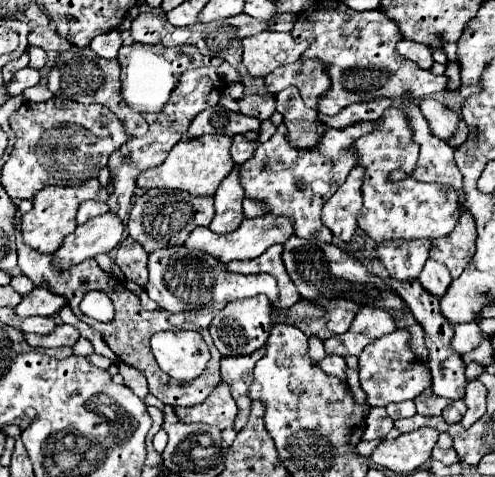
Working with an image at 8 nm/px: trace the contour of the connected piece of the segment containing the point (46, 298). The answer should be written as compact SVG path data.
M35 287L27 297L21 299L21 303L15 307L15 313L19 317L31 317L31 315L55 315L63 305L65 297L53 295L49 289Z

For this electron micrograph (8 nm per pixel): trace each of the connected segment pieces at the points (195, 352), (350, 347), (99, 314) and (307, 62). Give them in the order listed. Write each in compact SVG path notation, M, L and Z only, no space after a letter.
M162 331L155 333L151 339L159 367L176 380L197 378L211 357L207 344L197 331Z
M361 307L355 315L355 321L351 323L351 329L339 337L331 337L325 341L325 349L333 355L359 357L361 351L377 341L379 337L395 331L397 325L393 317L379 307Z
M89 291L81 301L81 311L87 317L93 317L97 321L111 321L113 319L113 303L101 291Z
M299 57L297 63L281 65L279 69L271 71L265 77L269 93L277 95L289 85L299 87L299 93L307 107L315 107L319 103L319 97L331 89L329 73L323 69L323 61L311 61L309 57Z

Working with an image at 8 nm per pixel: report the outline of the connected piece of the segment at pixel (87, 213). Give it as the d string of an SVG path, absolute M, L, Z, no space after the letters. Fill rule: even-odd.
M83 201L79 211L77 211L77 223L83 225L87 219L91 217L97 217L97 215L103 215L107 213L109 207L105 203L99 203L99 201Z

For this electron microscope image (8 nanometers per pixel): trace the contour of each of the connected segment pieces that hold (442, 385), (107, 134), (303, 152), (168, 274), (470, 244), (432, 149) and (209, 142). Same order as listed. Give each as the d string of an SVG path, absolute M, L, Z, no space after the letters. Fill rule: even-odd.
M391 281L391 287L395 287L395 293L399 293L399 297L403 297L403 301L407 303L407 307L411 309L413 317L419 321L419 325L423 327L425 333L425 345L429 349L429 369L433 375L433 391L435 395L441 397L449 397L449 399L461 399L465 395L465 363L461 357L457 357L457 353L453 353L451 349L451 333L453 327L447 323L447 319L443 319L443 315L439 313L439 299L431 297L431 293L427 293L419 281L411 281L411 283L401 283L401 281Z
M53 97L43 103L29 103L29 101L23 103L9 117L9 125L17 133L17 143L15 143L7 163L3 165L1 183L13 201L33 199L37 191L41 191L43 187L49 187L49 185L69 187L69 185L79 185L89 179L95 179L99 175L99 171L107 165L109 155L113 151L117 151L129 139L129 135L123 131L121 121L107 107L97 105L97 103L83 105L77 101L65 101L61 97Z
M381 119L379 121L359 121L359 125L349 125L347 129L331 129L331 127L327 127L325 133L323 133L323 137L321 137L321 141L315 147L311 147L311 149L299 149L299 147L291 145L291 141L287 139L287 125L281 123L277 127L277 133L269 141L259 143L259 147L253 153L253 157L241 165L241 185L245 189L245 197L263 199L271 207L271 211L275 215L291 217L297 237L319 239L319 241L331 243L333 241L331 231L321 223L323 203L327 201L329 193L333 195L337 191L337 187L345 181L345 177L349 175L349 171L357 165L359 153L355 149L355 141L359 137L367 135L367 133L375 131L377 125L381 125Z
M167 247L149 255L149 283L145 291L161 309L169 313L199 311L199 309L219 313L219 309L223 309L229 301L255 297L259 293L267 295L271 303L279 299L275 277L265 273L235 275L225 271L225 265L219 259L203 251L189 251L185 247Z
M465 213L459 217L455 229L449 235L431 243L429 259L443 263L449 269L451 277L457 279L475 255L475 237L475 221Z
M413 101L403 103L407 121L413 129L413 141L421 147L417 167L413 169L411 177L417 181L435 181L443 185L451 185L459 191L459 201L463 201L463 191L461 191L461 173L459 167L455 165L455 149L449 147L445 141L439 141L429 129L427 119L423 117L421 109Z
M207 135L207 137L185 137L173 145L165 163L157 165L155 169L147 169L139 175L137 185L141 189L183 189L191 195L215 195L223 177L229 175L233 169L233 161L229 155L231 137L227 135Z

